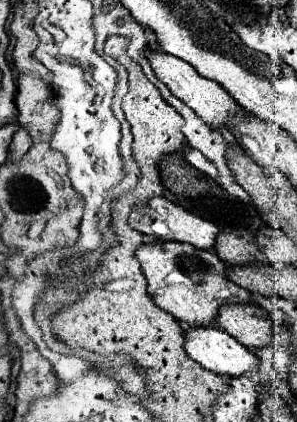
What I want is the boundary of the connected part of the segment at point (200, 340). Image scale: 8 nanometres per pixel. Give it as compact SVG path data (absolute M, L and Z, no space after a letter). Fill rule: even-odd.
M218 327L186 329L186 353L202 367L216 375L242 377L258 367L258 359L250 349Z

